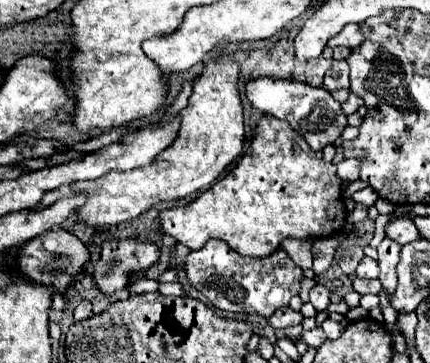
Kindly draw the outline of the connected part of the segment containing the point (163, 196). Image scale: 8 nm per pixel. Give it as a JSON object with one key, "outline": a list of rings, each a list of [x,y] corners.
{"outline":[[[226,57],[218,63],[206,65],[200,77],[194,81],[188,107],[182,109],[182,125],[176,141],[164,149],[152,165],[132,171],[112,171],[96,181],[82,181],[66,187],[58,187],[44,195],[38,207],[52,205],[60,195],[86,193],[86,205],[78,209],[80,219],[90,225],[116,225],[130,221],[160,201],[178,201],[200,189],[210,187],[218,175],[240,155],[244,143],[244,117],[238,93],[238,65]]]}

